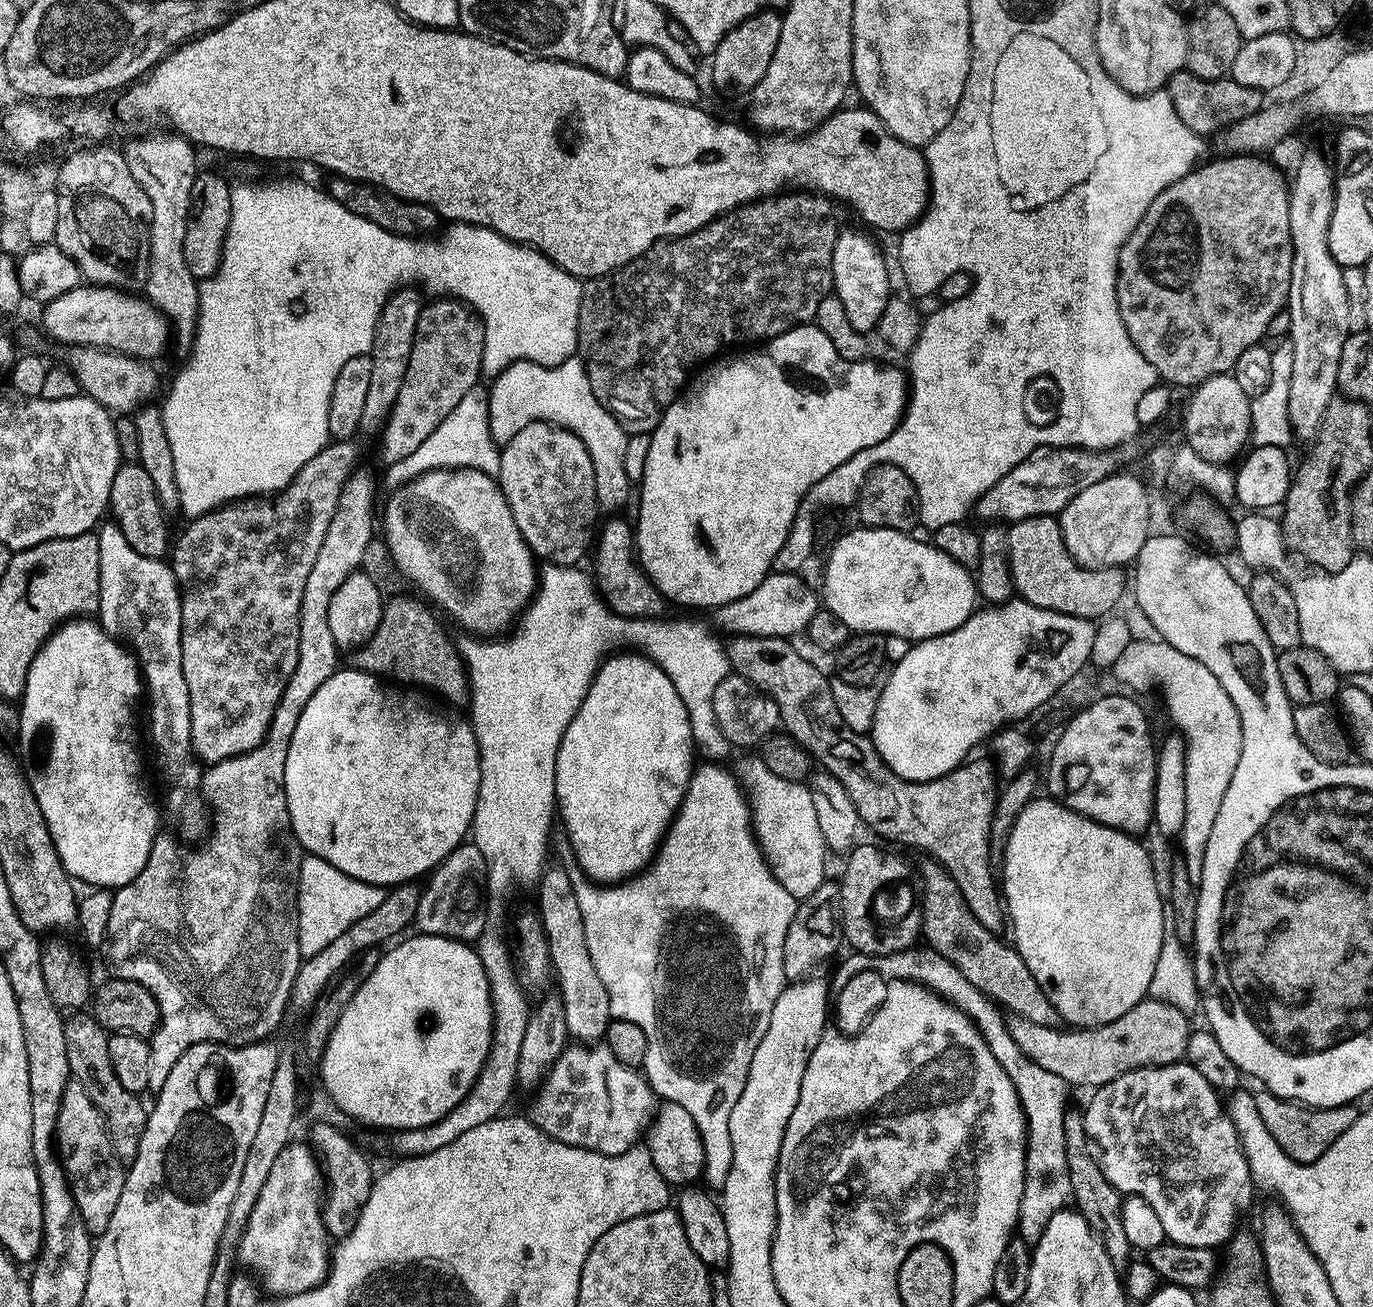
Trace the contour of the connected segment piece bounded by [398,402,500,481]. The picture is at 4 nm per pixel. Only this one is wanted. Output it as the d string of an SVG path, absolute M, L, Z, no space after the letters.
M465 402L454 406L454 410L450 410L450 414L442 418L442 422L438 422L434 434L430 434L430 438L426 438L426 442L422 442L422 446L418 446L414 454L410 454L410 458L398 465L398 472L404 475L405 481L421 476L424 472L453 468L473 468L493 478L499 477L500 448L492 439L492 431L488 425L488 409L483 403L472 403Z

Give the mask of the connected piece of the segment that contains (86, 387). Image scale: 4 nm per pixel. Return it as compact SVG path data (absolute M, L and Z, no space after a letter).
M73 347L67 367L78 378L81 389L113 414L132 414L147 405L156 392L156 372L151 363L104 348Z

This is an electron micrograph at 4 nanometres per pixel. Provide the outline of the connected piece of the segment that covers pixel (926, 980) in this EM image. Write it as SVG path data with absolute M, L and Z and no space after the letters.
M913 946L889 956L864 955L860 959L860 969L865 974L877 972L880 976L888 976L889 981L915 980L916 983L931 988L937 996L944 997L948 1003L972 1020L986 1042L986 1046L990 1046L990 1054L998 1058L998 1066L1002 1066L1010 1082L1014 1082L1024 1111L1026 1129L1024 1189L1020 1203L1018 1236L1028 1245L1035 1245L1046 1230L1046 1222L1050 1222L1050 1218L1054 1218L1056 1212L1065 1211L1072 1200L1070 1169L1066 1166L1066 1132L1064 1130L1064 1113L1070 1107L1070 1101L1068 1101L1070 1085L1062 1078L1058 1078L1058 1074L1050 1074L1050 1070L1042 1070L1042 1066L1030 1062L1030 1058L1026 1058L1026 1054L1018 1050L1018 1042L1010 1038L1010 1030L1001 1009L984 996L982 990L978 990L978 986L971 984L962 974L962 970L958 970L956 964L950 963L947 956L940 956L924 946Z

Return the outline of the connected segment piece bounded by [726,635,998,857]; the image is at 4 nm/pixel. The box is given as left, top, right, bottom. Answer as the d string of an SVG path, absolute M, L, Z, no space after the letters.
M733 635L727 641L726 649L731 671L753 686L765 692L780 711L783 731L793 736L808 755L823 771L828 772L846 788L850 801L857 808L859 819L866 825L876 820L876 828L888 840L921 848L924 854L932 857L935 852L994 852L992 818L996 808L998 784L988 760L969 759L942 778L933 780L904 780L890 770L890 766L878 754L871 739L865 733L850 730L834 706L834 694L829 677L824 677L798 649L781 637Z

